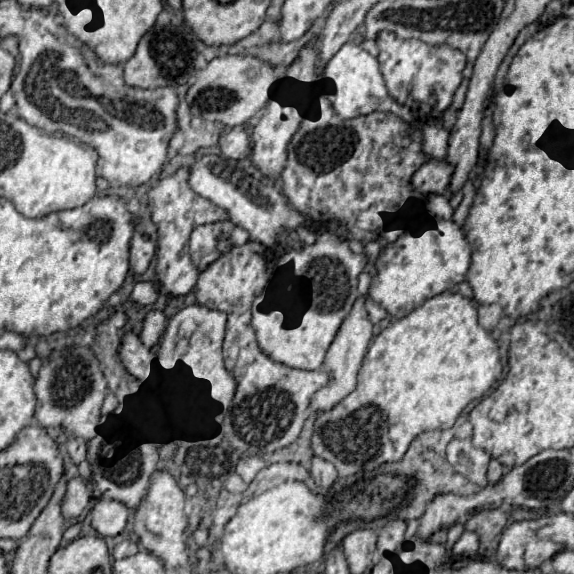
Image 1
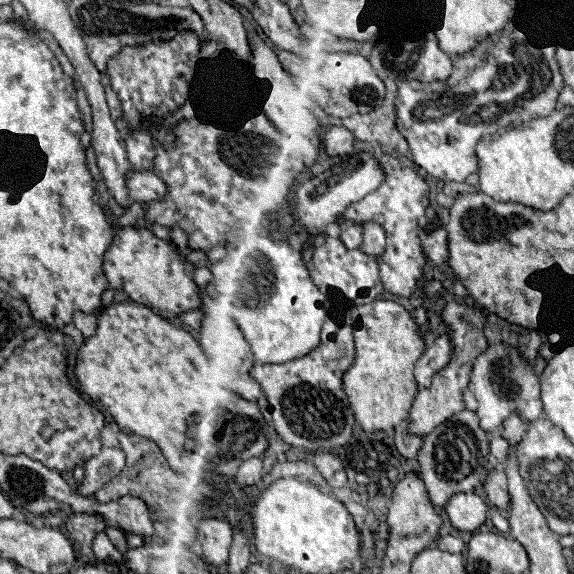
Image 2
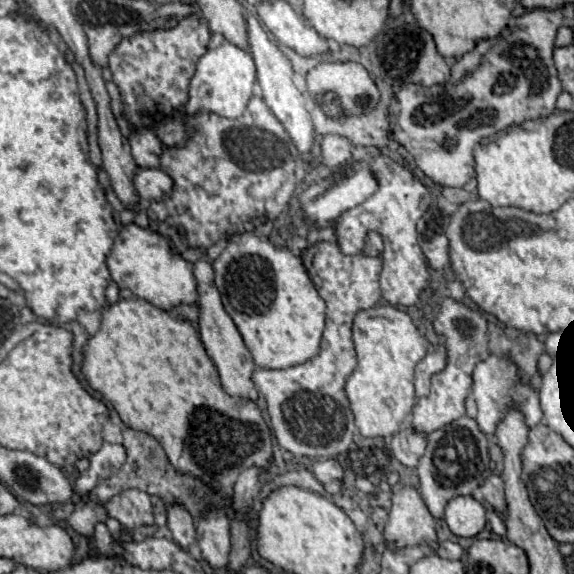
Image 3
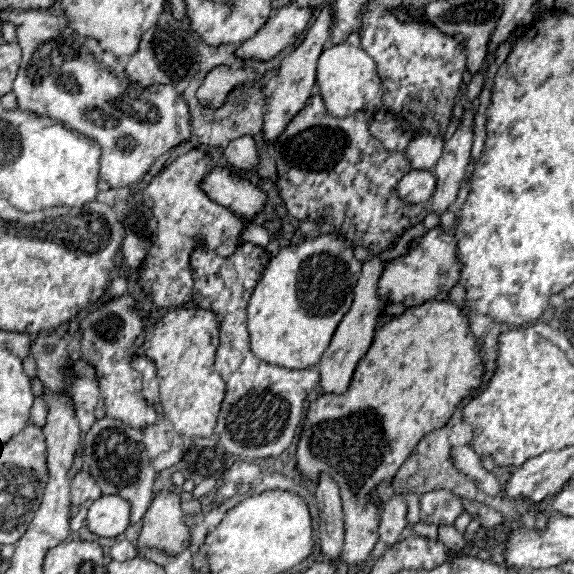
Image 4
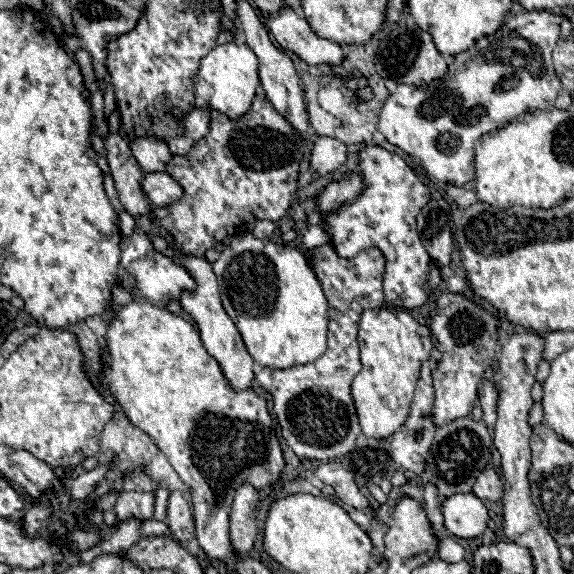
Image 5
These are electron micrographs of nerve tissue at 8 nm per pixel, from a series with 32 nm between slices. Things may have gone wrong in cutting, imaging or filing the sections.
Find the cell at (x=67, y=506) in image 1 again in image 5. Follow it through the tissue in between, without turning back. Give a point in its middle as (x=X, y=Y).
(x=489, y=487)

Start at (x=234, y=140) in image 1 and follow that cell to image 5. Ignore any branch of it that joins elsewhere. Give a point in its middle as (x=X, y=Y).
(x=329, y=154)

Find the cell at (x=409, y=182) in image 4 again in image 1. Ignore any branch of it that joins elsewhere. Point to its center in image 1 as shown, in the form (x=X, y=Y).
(x=434, y=177)

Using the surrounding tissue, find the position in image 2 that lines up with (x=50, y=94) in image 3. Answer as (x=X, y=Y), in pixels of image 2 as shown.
(x=48, y=100)

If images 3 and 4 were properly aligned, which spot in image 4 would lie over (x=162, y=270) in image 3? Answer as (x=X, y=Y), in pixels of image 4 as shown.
(x=411, y=270)

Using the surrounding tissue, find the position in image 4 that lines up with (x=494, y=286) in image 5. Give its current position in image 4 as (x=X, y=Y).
(x=79, y=286)

